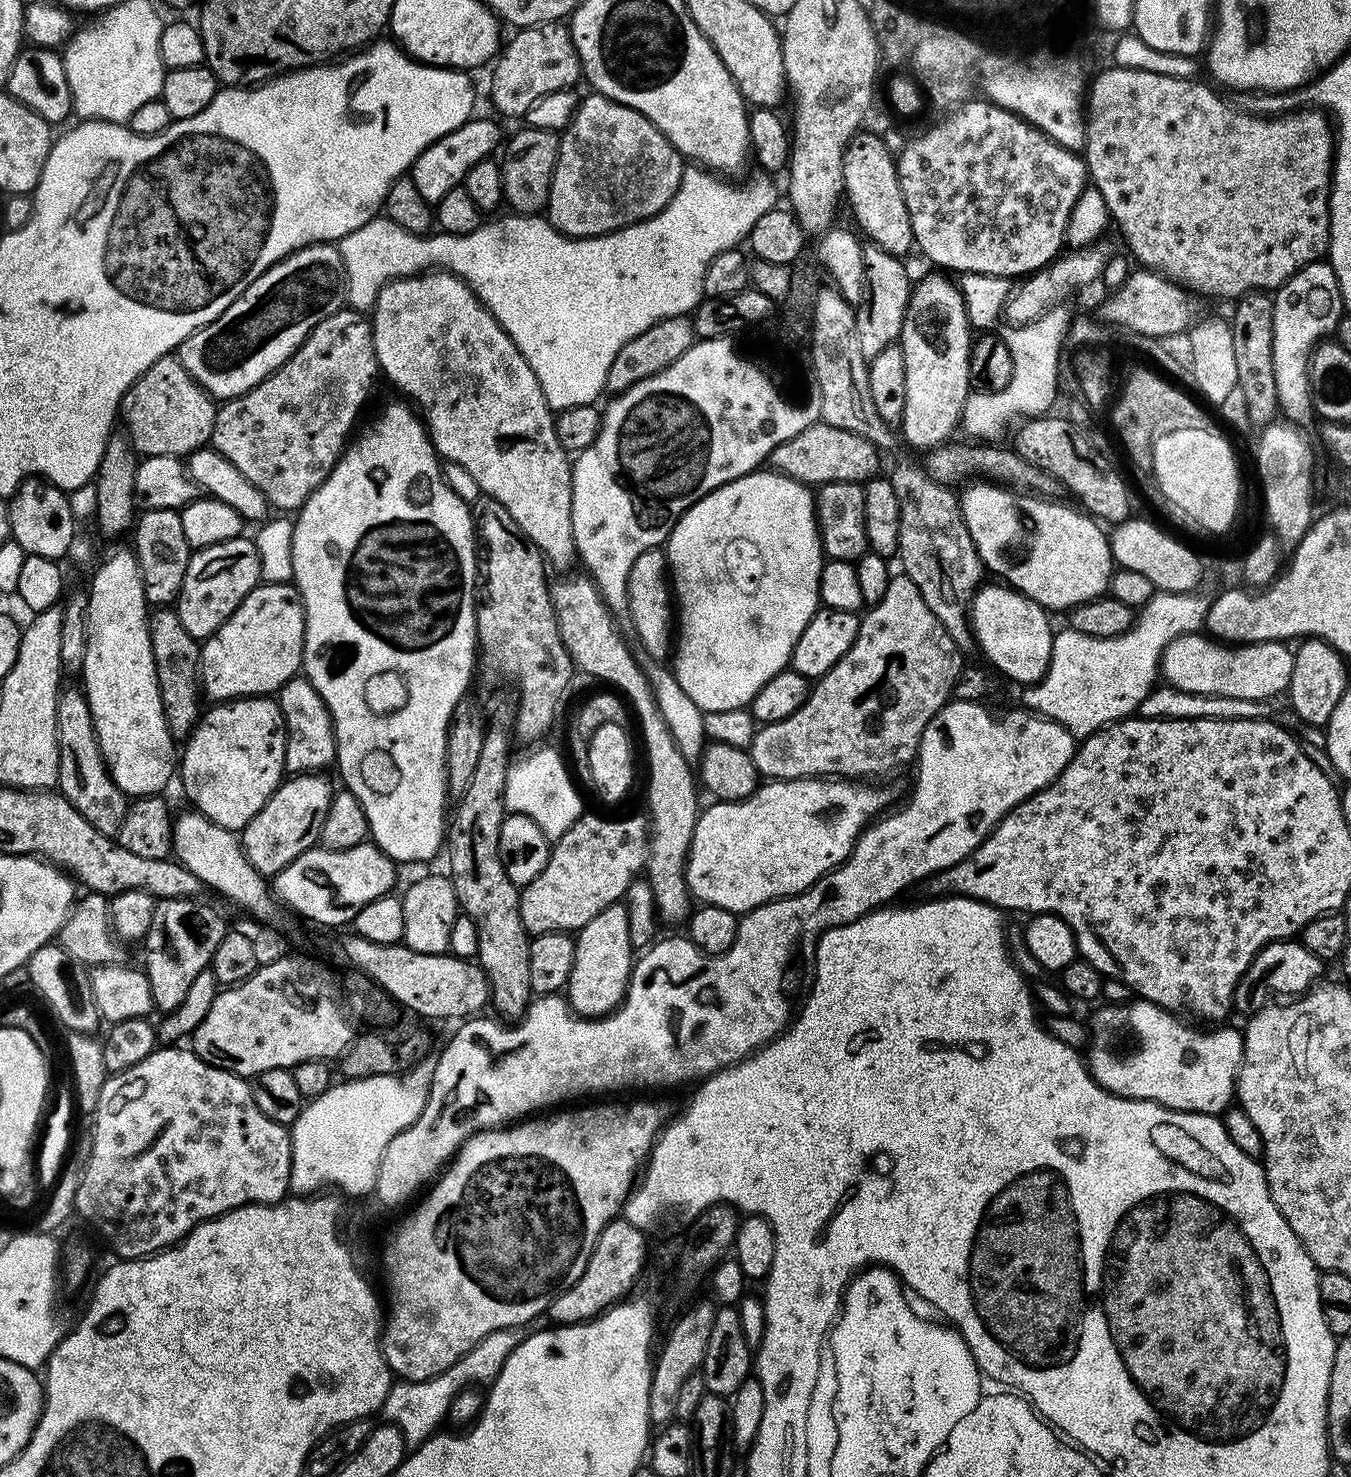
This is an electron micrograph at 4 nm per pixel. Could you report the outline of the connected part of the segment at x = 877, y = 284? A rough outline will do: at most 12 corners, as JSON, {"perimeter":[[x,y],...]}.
{"perimeter":[[863,249],[868,305],[856,337],[871,362],[899,341],[914,284],[905,261]]}

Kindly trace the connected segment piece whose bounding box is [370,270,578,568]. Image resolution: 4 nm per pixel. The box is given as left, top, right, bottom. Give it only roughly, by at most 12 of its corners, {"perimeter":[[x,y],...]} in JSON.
{"perimeter":[[447,270],[371,309],[437,453],[556,568],[572,464],[535,367]]}

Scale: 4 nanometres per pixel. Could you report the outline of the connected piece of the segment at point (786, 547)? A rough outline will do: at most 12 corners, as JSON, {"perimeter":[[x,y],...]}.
{"perimeter":[[747,472],[666,541],[670,668],[747,709],[821,607],[813,489]]}

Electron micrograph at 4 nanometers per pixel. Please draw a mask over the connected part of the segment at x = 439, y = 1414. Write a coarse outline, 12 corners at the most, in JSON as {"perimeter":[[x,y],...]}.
{"perimeter":[[527,1327],[486,1334],[429,1380],[393,1383],[382,1416],[419,1446],[450,1402],[491,1385]]}

